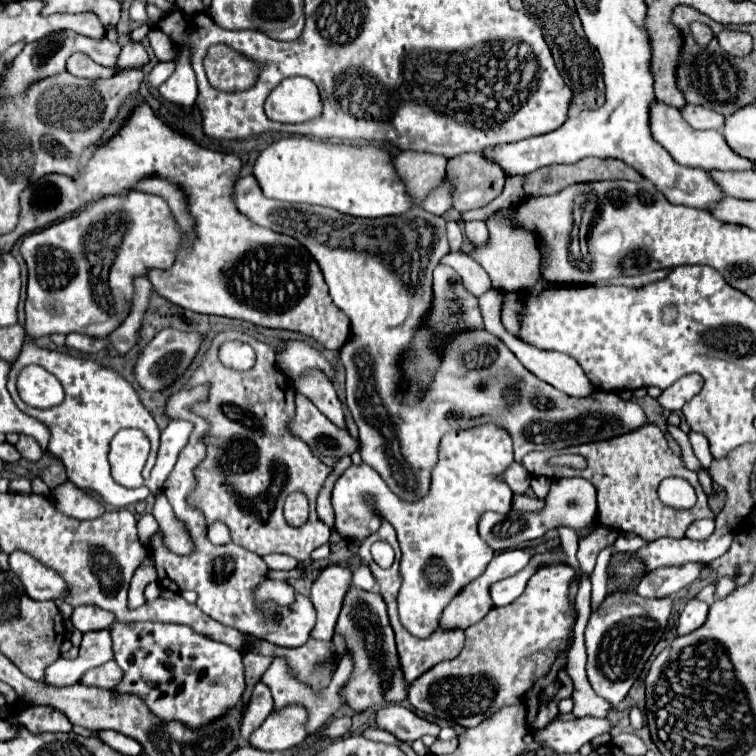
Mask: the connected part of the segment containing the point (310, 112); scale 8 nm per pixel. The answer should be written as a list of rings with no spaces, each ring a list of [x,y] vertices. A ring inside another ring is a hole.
[[[301,76],[282,80],[266,100],[266,114],[276,122],[306,122],[320,112],[322,104],[318,88]]]

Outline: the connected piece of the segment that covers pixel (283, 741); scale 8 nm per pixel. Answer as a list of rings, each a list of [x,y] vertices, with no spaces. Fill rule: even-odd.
[[[284,706],[266,718],[266,722],[250,736],[250,744],[266,752],[292,748],[306,738],[306,722],[308,710],[304,706]]]

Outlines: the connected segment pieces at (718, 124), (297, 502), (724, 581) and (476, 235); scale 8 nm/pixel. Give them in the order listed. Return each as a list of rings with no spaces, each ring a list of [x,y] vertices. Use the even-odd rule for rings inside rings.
[[[688,104],[684,110],[682,110],[682,116],[686,118],[686,122],[696,128],[696,130],[722,130],[722,124],[724,124],[724,116],[710,110],[710,108],[704,108],[704,106],[692,106]]]
[[[292,492],[284,504],[284,518],[290,526],[306,524],[309,515],[309,505],[302,492]]]
[[[727,576],[723,577],[717,584],[715,596],[717,598],[725,598],[735,589],[735,583]]]
[[[466,222],[464,224],[466,228],[466,236],[468,240],[474,244],[474,246],[484,246],[488,242],[488,228],[484,222]]]

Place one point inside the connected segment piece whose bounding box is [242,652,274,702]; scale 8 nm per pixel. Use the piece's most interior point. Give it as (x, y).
(255, 664)

